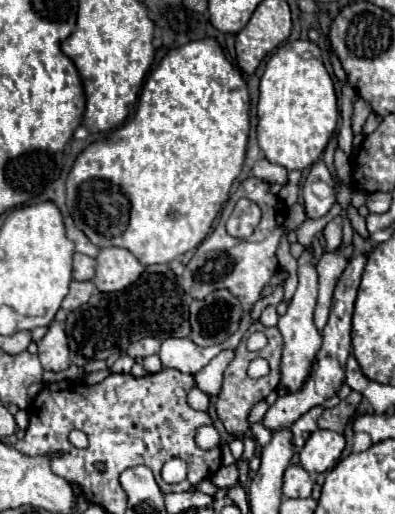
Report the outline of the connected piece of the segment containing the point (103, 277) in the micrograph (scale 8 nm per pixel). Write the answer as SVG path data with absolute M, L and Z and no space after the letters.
M102 248L96 262L98 266L92 282L100 292L124 290L134 284L144 270L136 256L124 248Z

